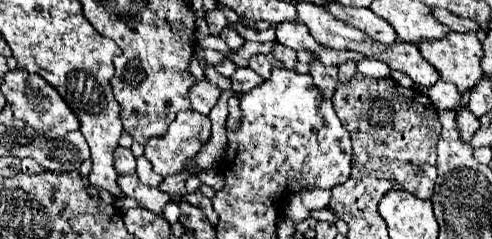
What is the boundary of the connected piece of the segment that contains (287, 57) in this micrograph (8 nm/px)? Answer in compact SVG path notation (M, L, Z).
M277 46L277 52L273 54L277 60L281 60L283 62L283 66L285 68L295 68L295 64L297 64L297 52L293 50L293 48L285 48L285 46Z

